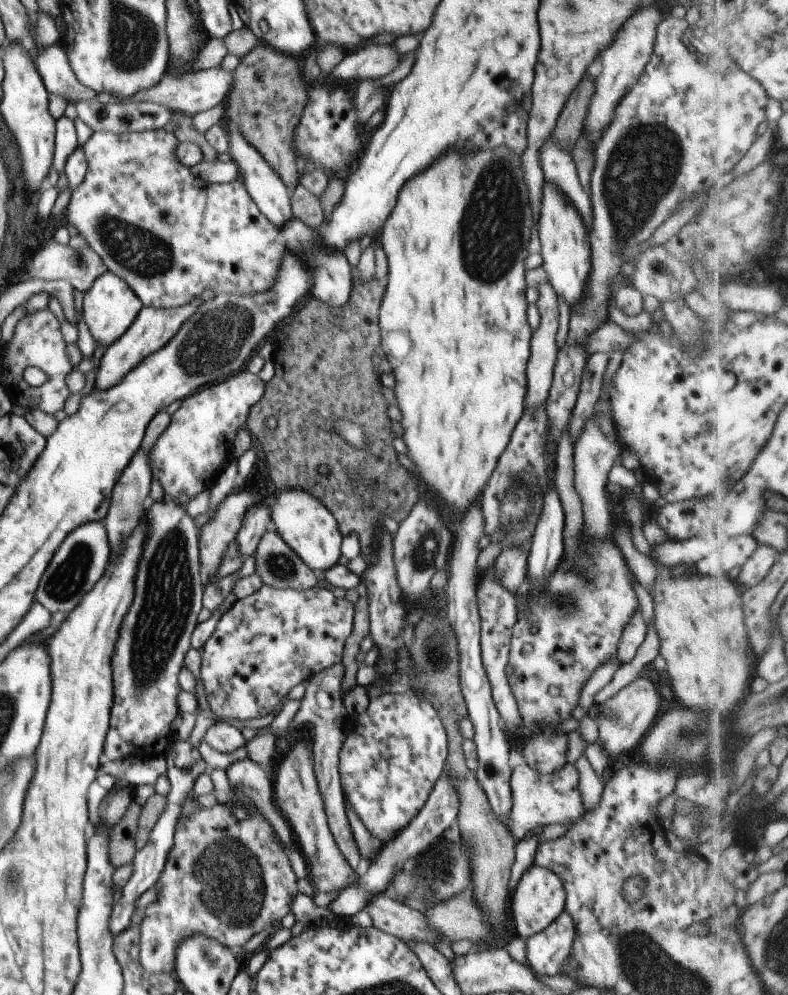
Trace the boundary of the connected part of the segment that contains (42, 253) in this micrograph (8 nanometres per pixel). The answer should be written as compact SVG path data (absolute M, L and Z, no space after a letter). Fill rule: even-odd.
M51 240L30 258L30 264L26 266L26 278L22 281L30 279L40 279L42 281L64 279L68 280L74 289L86 293L92 287L96 278L106 272L107 269L102 258L90 246L82 248L82 250L74 250L68 245L57 244Z

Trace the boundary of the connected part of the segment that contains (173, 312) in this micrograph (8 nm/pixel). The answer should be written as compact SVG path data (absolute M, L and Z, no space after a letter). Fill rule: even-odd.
M201 299L192 300L186 306L178 308L158 309L153 307L143 307L142 311L136 316L134 323L126 330L126 333L117 341L114 342L102 356L100 366L95 383L95 388L99 390L107 390L114 387L122 381L122 378L133 370L145 357L157 352L168 344L166 340L170 340L182 324L196 313L198 306L201 304Z

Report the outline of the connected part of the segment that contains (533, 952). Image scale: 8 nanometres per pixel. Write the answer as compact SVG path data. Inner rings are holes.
M564 910L558 916L558 919L553 924L550 924L548 928L525 938L526 962L528 962L528 966L536 974L540 974L540 976L554 976L560 973L560 966L562 966L562 962L567 960L575 937L575 925L573 924L572 918Z

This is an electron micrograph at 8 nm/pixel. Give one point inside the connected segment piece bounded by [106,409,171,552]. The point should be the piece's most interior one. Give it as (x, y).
(132, 488)

